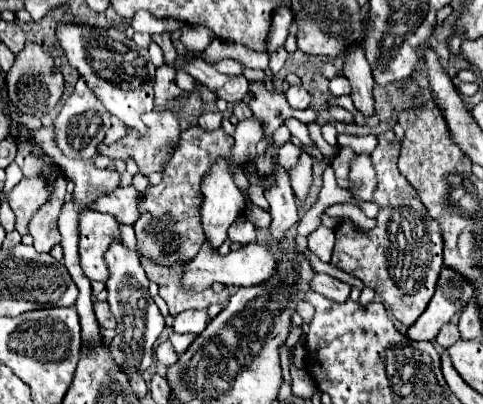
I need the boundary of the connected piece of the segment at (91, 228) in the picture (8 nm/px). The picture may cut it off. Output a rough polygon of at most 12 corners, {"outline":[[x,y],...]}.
{"outline":[[80,214],[80,266],[108,280],[104,254],[120,240],[112,214]]}

